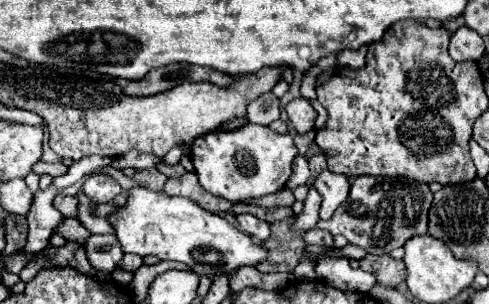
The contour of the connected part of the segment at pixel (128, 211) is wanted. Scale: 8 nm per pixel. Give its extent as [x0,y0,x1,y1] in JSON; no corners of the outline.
[108,186,268,276]

